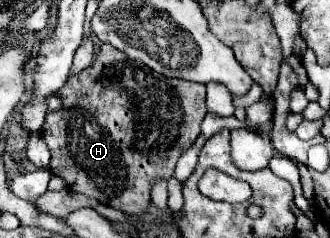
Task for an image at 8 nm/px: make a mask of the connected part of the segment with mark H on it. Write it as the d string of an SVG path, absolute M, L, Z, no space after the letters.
M108 43L102 45L94 65L80 75L70 75L56 95L62 99L62 109L48 111L40 135L50 147L50 155L58 157L58 165L64 165L68 187L126 213L144 213L148 209L152 183L174 173L178 157L194 143L206 115L206 87L202 83L156 75Z

